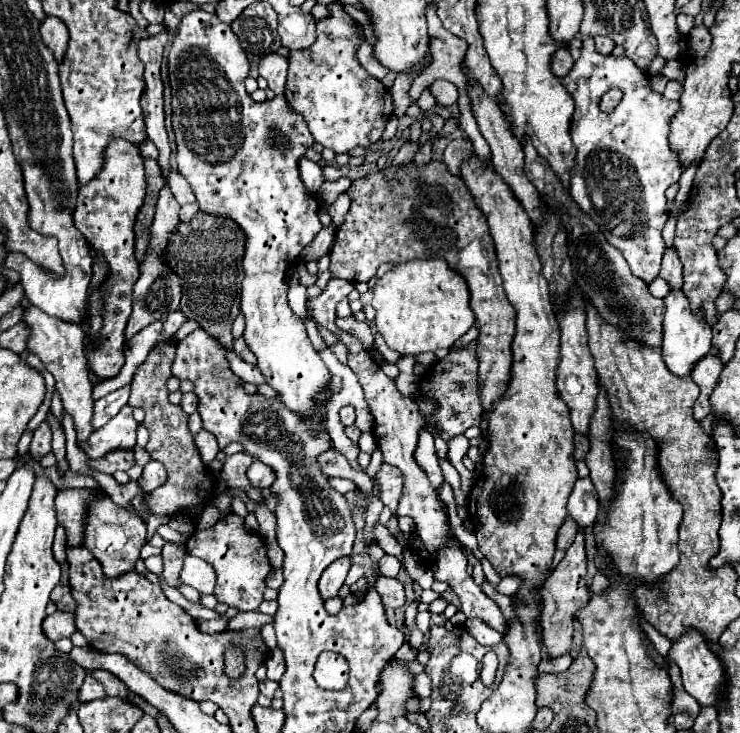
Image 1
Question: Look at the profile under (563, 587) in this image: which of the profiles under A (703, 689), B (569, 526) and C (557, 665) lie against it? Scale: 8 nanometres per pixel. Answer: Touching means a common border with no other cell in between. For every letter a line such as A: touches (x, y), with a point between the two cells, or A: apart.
A: apart
B: touches (573, 540)
C: touches (558, 656)

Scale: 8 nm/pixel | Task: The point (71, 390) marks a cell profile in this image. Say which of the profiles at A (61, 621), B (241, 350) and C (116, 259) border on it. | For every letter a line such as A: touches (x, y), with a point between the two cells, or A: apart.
A: apart
B: apart
C: touches (88, 367)

